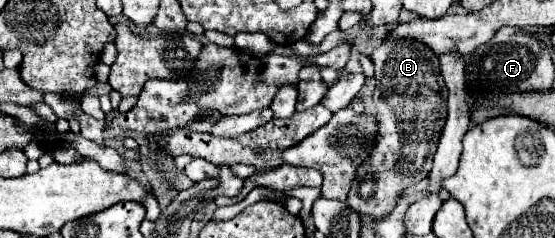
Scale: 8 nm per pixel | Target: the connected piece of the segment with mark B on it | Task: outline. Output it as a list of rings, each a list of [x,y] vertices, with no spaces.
[[[387,41],[371,53],[371,61],[375,65],[377,79],[373,105],[375,117],[379,119],[379,135],[369,161],[365,161],[365,165],[361,165],[357,171],[357,181],[353,181],[353,189],[349,191],[349,205],[361,215],[383,219],[397,205],[399,195],[403,191],[415,189],[415,185],[427,179],[431,171],[433,155],[447,117],[447,89],[439,71],[439,55],[435,55],[431,49],[425,49],[425,45],[419,41]]]

